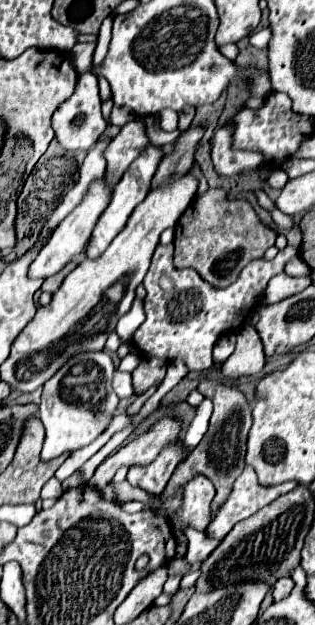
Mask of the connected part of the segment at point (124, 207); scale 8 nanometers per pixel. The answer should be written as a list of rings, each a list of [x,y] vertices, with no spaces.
[[[149,145],[149,147],[143,151],[143,155],[131,163],[131,167],[125,171],[123,179],[115,185],[113,195],[111,195],[111,201],[109,201],[107,209],[101,213],[101,217],[99,217],[95,229],[93,229],[93,235],[91,235],[91,239],[89,239],[87,247],[85,247],[85,255],[87,255],[89,259],[97,259],[97,257],[107,249],[107,245],[113,241],[113,237],[125,227],[125,223],[127,223],[131,211],[135,209],[135,205],[139,205],[141,199],[147,197],[149,187],[151,187],[151,179],[153,179],[153,175],[155,175],[155,169],[157,169],[161,157],[163,157],[163,151],[161,151],[159,147]]]

